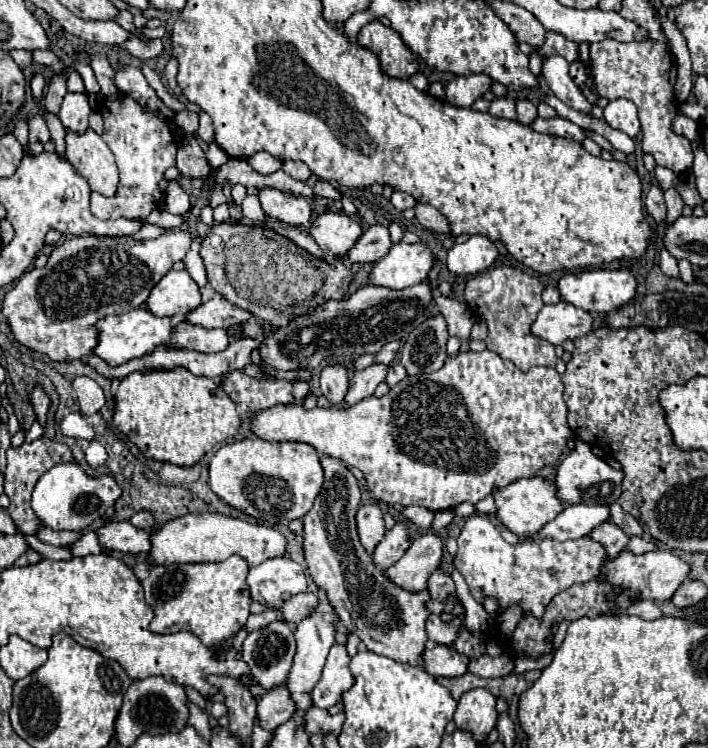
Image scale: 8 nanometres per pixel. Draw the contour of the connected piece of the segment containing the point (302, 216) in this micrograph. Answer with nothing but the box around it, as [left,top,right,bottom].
[258,188,312,226]

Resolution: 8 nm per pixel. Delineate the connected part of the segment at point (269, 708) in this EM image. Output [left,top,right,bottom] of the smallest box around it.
[256,686,294,732]

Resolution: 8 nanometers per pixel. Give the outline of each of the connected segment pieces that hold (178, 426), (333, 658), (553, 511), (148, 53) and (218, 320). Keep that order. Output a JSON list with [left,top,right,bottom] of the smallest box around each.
[[112,368,240,466],[312,644,354,708],[492,476,564,534],[122,38,162,60],[186,294,252,328]]

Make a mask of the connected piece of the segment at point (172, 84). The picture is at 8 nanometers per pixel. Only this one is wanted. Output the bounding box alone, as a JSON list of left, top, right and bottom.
[164,60,180,94]

